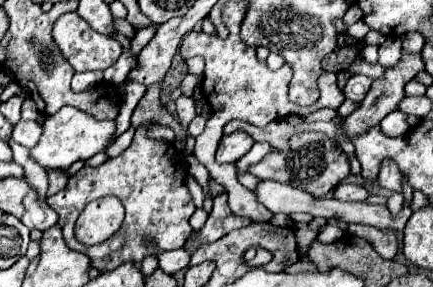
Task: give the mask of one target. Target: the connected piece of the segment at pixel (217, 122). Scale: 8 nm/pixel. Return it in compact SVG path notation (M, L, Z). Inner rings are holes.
M233 27L233 33L229 33L227 39L211 37L203 31L191 31L191 33L187 33L187 37L183 37L179 51L181 51L183 59L195 57L195 55L201 55L205 59L205 81L201 83L201 91L205 93L205 99L213 109L213 115L207 121L205 131L195 138L195 157L207 167L207 171L211 173L211 179L221 183L227 189L229 207L235 215L249 217L251 221L269 221L273 215L267 209L263 209L263 205L259 205L255 201L255 197L251 197L251 191L239 183L235 165L233 169L233 164L219 164L215 161L215 151L223 137L223 127L231 119L241 119L241 121L253 123L257 127L265 127L267 123L271 123L275 119L285 119L289 115L305 117L323 107L337 109L345 101L343 91L337 87L337 75L321 73L317 79L317 85L321 91L319 101L311 107L299 107L287 99L287 89L289 89L289 81L293 77L293 67L285 63L281 69L271 71L265 61L257 59L257 49L243 43L243 39L237 33L237 27Z

